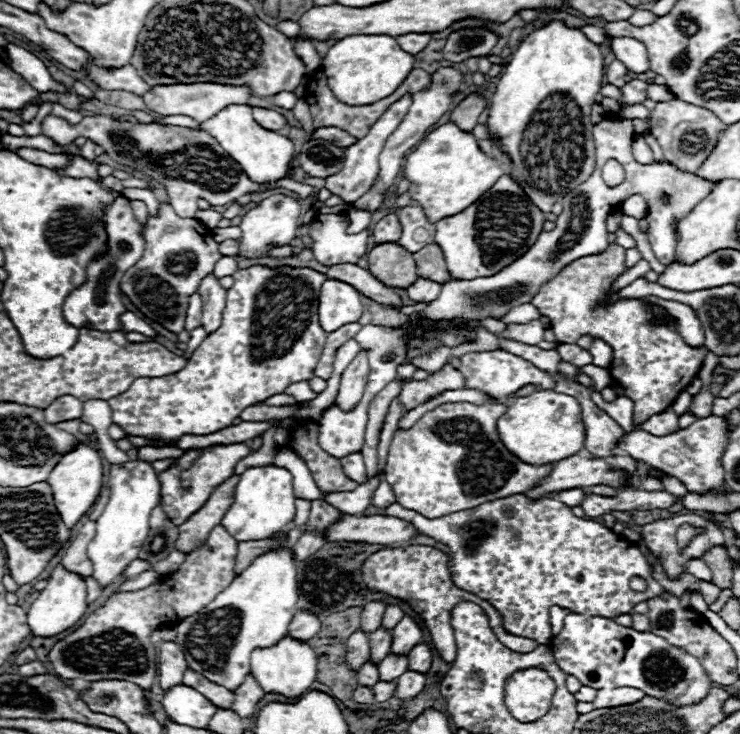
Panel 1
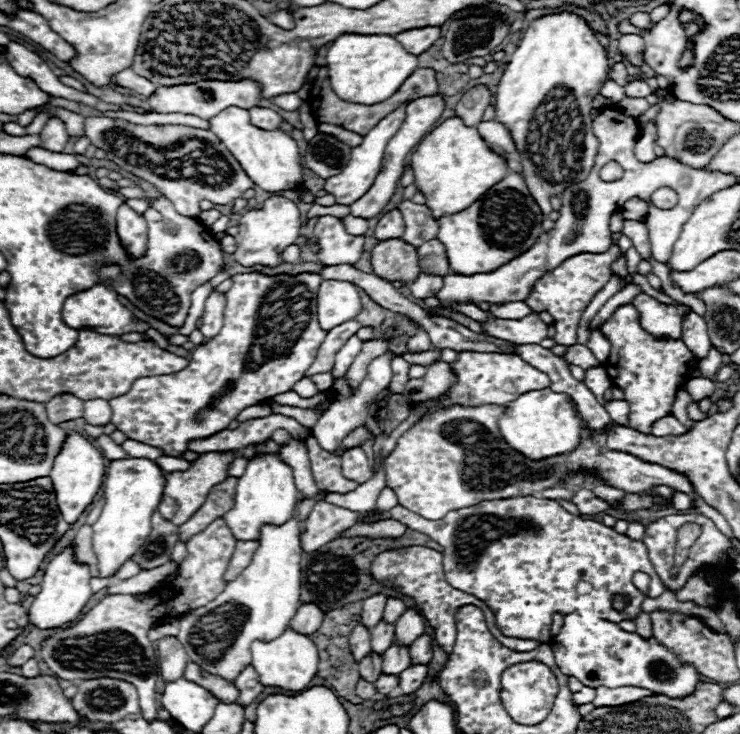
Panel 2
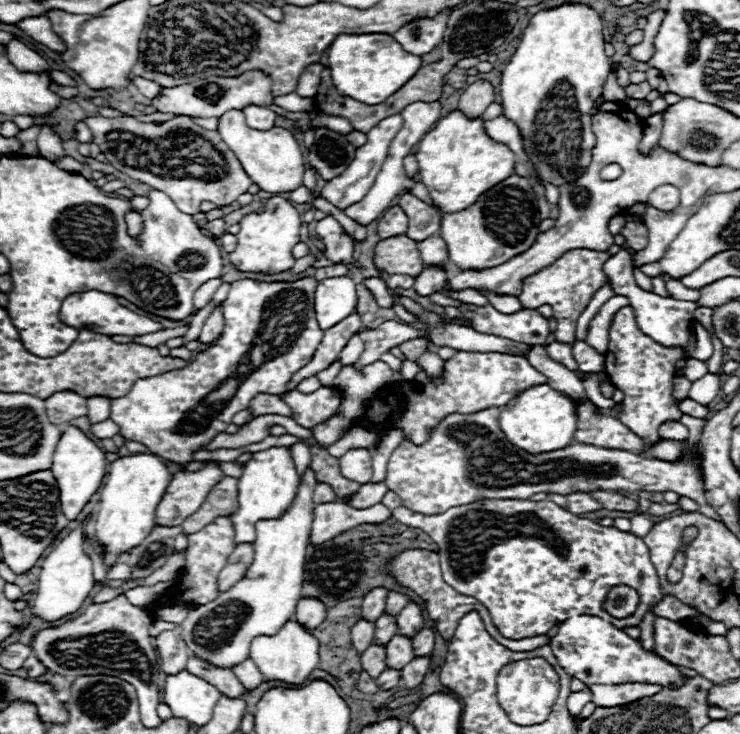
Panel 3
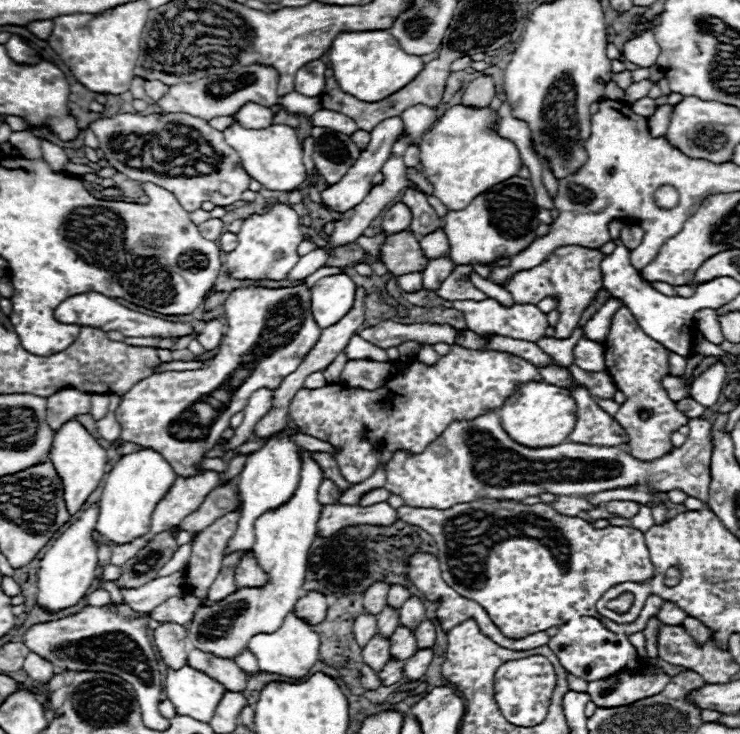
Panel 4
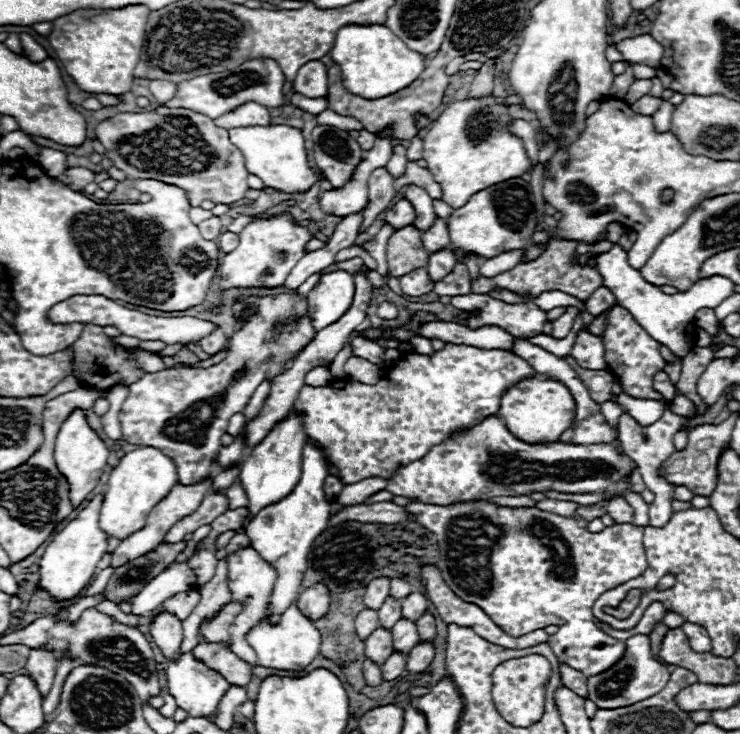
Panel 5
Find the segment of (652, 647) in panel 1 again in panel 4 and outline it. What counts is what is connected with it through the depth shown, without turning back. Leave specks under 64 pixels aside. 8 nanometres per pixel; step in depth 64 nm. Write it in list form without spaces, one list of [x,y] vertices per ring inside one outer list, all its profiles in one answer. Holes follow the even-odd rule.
[[[580,618],[580,620],[570,620],[570,622],[562,624],[558,634],[550,638],[548,646],[560,658],[560,664],[568,672],[584,678],[586,682],[608,678],[608,676],[620,672],[622,668],[636,668],[638,666],[636,650],[628,642],[628,636],[608,632],[600,624],[600,620],[596,620],[596,618]]]

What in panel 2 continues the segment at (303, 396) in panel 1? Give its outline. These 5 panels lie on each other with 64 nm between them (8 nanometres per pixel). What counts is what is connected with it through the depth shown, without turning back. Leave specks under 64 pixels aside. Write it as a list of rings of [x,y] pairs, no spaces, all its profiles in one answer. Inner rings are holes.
[[[302,378],[300,382],[296,382],[296,386],[292,386],[292,390],[298,392],[300,396],[304,396],[304,398],[310,398],[310,396],[314,396],[318,392],[316,384],[310,378]]]

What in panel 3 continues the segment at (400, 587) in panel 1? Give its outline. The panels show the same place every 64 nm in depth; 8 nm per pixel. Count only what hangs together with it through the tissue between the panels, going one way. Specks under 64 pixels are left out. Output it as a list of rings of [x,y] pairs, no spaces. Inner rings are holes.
[[[406,550],[402,554],[398,554],[392,562],[392,576],[406,588],[414,590],[426,604],[426,610],[430,614],[430,618],[434,620],[436,624],[436,630],[442,634],[442,638],[450,638],[462,618],[462,614],[468,614],[468,610],[476,610],[488,630],[488,634],[492,634],[492,638],[496,638],[496,642],[500,642],[502,646],[508,646],[510,650],[534,650],[534,648],[540,648],[544,644],[550,642],[548,636],[532,636],[532,638],[522,638],[522,640],[508,640],[504,638],[498,628],[494,626],[488,610],[472,596],[464,596],[464,594],[458,594],[452,586],[448,586],[444,580],[442,580],[442,572],[440,572],[440,556],[438,552],[430,552],[430,550]]]

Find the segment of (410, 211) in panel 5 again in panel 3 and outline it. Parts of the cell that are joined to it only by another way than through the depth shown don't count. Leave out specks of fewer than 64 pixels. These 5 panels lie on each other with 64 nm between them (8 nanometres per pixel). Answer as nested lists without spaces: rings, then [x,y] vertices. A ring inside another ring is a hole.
[[[400,206],[388,208],[380,222],[378,222],[378,234],[380,238],[390,238],[390,236],[398,236],[398,234],[406,234],[408,228],[408,216],[404,214],[404,210]]]

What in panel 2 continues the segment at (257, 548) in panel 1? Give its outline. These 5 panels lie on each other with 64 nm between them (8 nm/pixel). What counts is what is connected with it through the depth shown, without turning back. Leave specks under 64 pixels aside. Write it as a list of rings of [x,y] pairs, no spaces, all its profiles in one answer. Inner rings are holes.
[[[240,540],[236,544],[236,550],[234,550],[230,564],[228,564],[228,570],[224,572],[224,582],[232,582],[242,574],[242,570],[250,564],[256,548],[258,548],[258,542],[254,542],[254,540],[248,540],[248,542]]]

